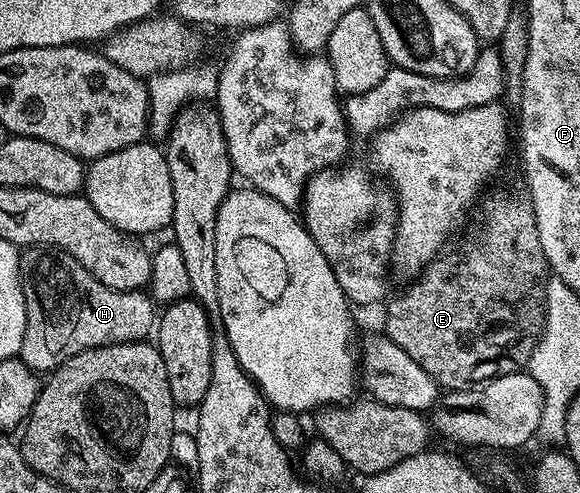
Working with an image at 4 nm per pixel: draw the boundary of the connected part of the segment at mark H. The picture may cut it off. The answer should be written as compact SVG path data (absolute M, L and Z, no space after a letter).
M45 246L23 249L18 275L22 278L26 305L20 357L27 368L39 375L49 375L82 350L117 342L141 342L149 339L155 329L156 303L149 293L108 288L60 250Z

